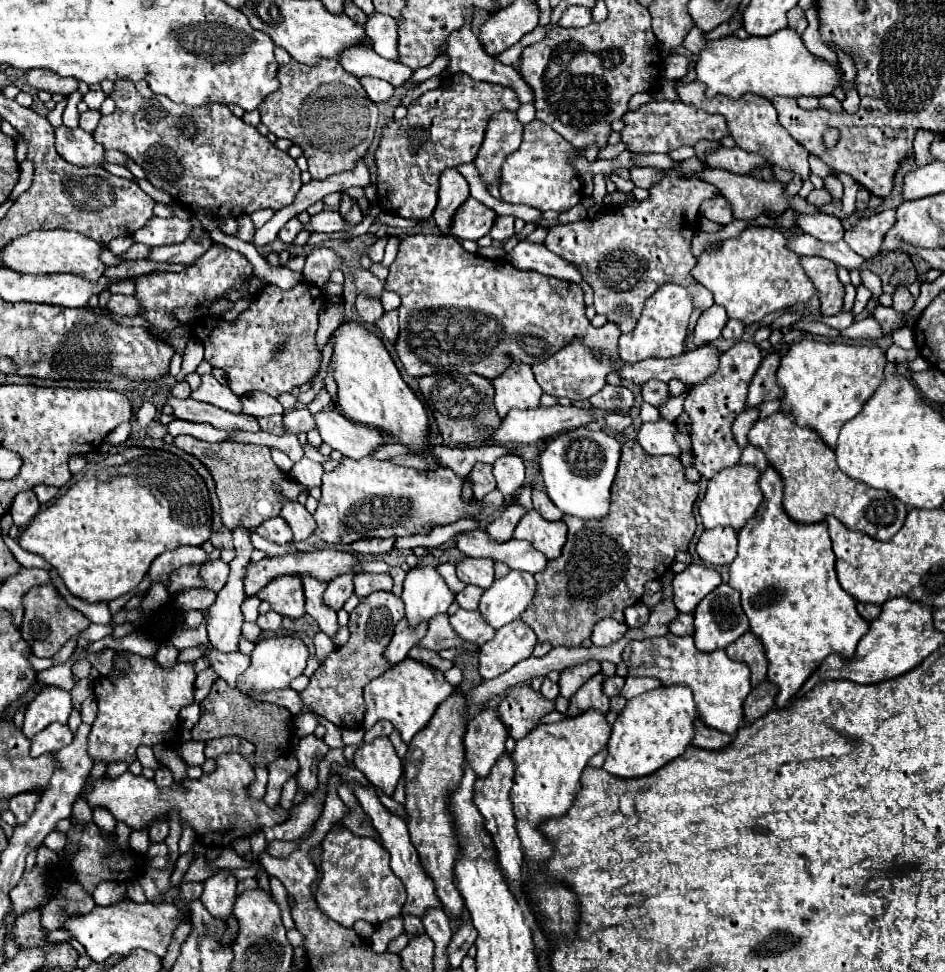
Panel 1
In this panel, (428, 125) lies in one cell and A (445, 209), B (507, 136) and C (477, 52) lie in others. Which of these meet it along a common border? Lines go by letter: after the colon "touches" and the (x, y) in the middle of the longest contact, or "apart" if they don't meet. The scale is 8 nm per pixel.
A: touches (438, 187)
B: touches (487, 127)
C: touches (489, 82)

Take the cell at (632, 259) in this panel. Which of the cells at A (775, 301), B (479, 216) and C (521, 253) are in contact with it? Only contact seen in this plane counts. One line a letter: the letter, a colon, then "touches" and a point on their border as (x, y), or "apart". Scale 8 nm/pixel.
A: touches (699, 282)
B: apart
C: touches (565, 260)

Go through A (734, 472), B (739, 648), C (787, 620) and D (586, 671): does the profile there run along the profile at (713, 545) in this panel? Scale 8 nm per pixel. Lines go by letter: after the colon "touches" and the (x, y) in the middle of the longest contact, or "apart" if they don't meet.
A: touches (723, 525)
B: apart
C: touches (736, 548)
D: apart

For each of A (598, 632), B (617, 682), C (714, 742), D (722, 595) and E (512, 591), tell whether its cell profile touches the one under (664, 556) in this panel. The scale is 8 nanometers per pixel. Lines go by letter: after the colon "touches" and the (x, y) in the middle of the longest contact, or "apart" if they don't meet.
A: touches (604, 618)
B: apart
C: apart
D: apart
E: touches (532, 596)

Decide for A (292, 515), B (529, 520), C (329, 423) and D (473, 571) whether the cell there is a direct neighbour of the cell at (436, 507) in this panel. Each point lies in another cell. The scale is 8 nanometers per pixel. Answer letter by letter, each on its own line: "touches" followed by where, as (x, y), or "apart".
A: touches (315, 522)
B: apart
C: touches (355, 459)
D: apart

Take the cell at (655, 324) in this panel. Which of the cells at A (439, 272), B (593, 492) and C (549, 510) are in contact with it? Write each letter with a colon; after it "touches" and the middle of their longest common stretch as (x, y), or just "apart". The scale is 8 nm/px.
A: touches (617, 344)
B: apart
C: apart

